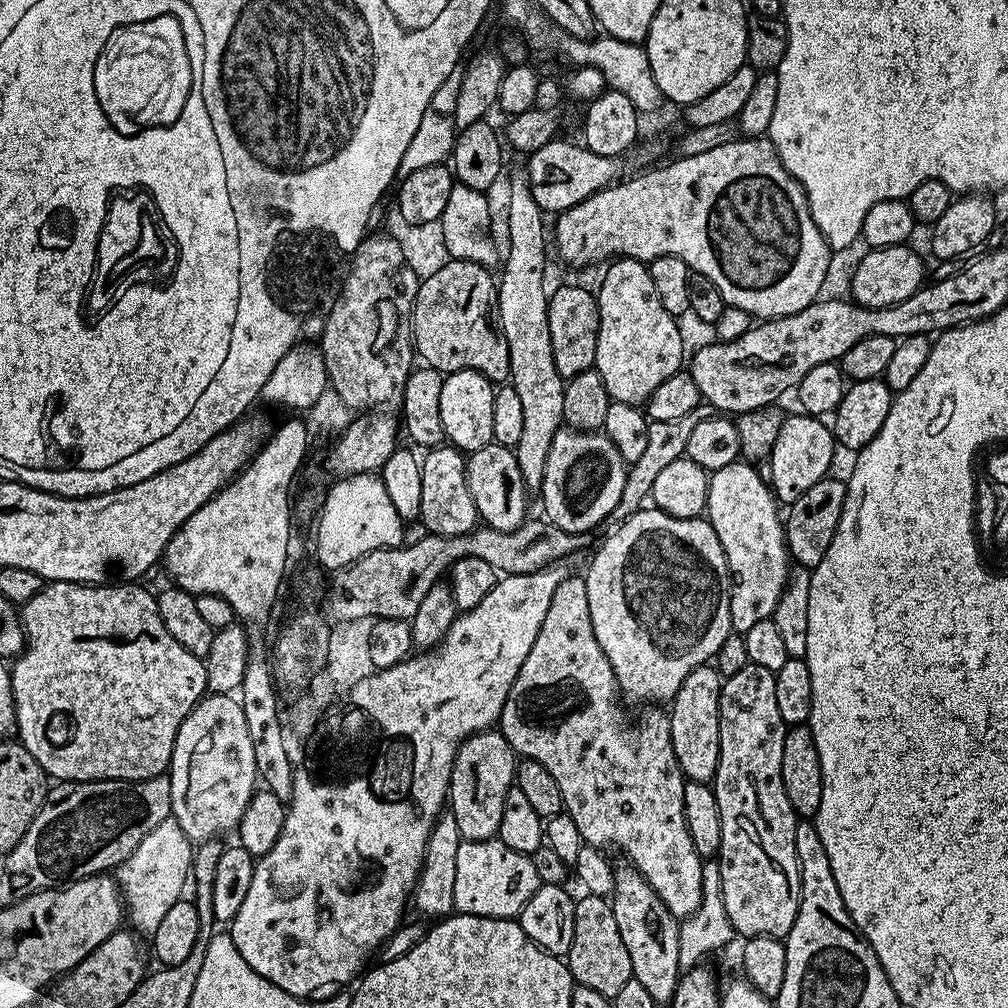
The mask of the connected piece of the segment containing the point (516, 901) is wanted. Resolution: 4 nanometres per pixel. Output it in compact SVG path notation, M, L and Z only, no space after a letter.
M498 838L466 840L458 846L458 866L454 877L454 909L457 913L499 920L519 917L527 900L540 885L531 855L510 850L510 846Z

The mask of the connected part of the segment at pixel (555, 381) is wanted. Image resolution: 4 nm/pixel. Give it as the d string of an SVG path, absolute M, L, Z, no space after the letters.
M523 171L516 172L508 180L508 254L506 250L506 259L502 264L502 271L498 276L498 295L496 298L496 312L498 313L498 323L500 325L500 333L506 338L506 346L508 347L508 361L510 362L510 386L514 390L518 390L518 399L522 402L522 438L515 448L516 457L518 458L518 470L522 470L522 478L524 485L529 490L539 489L546 474L546 454L550 454L550 442L554 442L554 434L564 424L564 411L562 410L562 394L564 393L565 377L558 374L558 368L554 366L554 352L550 346L550 322L548 321L548 297L549 289L544 289L544 220L546 214L538 206L538 202L534 202L534 194L532 187L528 185L528 177Z

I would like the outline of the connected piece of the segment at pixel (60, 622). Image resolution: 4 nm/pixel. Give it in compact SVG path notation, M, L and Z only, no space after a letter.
M54 580L43 585L40 592L34 594L29 601L26 601L20 612L20 622L24 626L24 639L26 641L23 652L11 661L10 671L12 673L12 697L14 698L14 706L16 707L16 732L18 733L19 743L23 744L26 750L30 750L30 754L38 762L38 766L42 766L44 775L56 782L65 780L149 780L155 776L165 775L169 771L172 763L172 751L174 750L174 742L178 730L182 726L182 722L192 713L193 706L202 699L208 687L208 669L205 661L199 656L190 654L190 650L182 650L182 646L178 646L178 642L174 642L174 638L170 638L170 630L166 630L166 626L162 626L162 618L158 614L158 606L156 605L156 596L148 593L146 589L139 588L136 582L105 582L103 584L71 584L68 580Z

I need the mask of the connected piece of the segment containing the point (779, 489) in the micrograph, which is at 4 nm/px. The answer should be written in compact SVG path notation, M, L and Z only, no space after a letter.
M807 414L799 415L785 415L782 430L778 430L778 438L774 442L770 457L770 487L775 492L777 501L784 506L802 498L802 494L806 494L806 490L810 490L814 482L829 475L833 471L832 455L838 452L835 435L823 419Z

